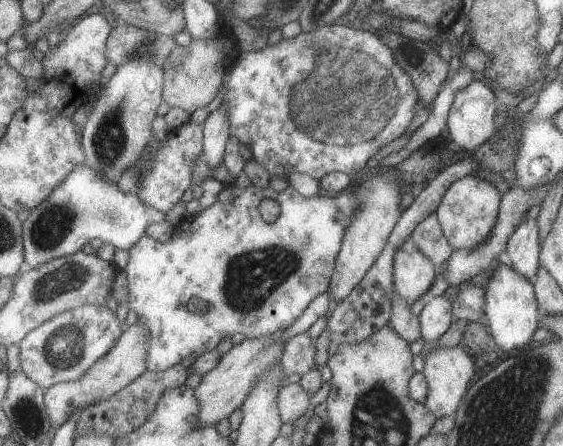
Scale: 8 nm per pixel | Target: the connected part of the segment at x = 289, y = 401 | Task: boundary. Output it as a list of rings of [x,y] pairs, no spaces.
[[[291,383],[282,386],[277,396],[277,405],[283,423],[291,423],[300,418],[310,403],[311,396],[306,392],[300,383]]]

